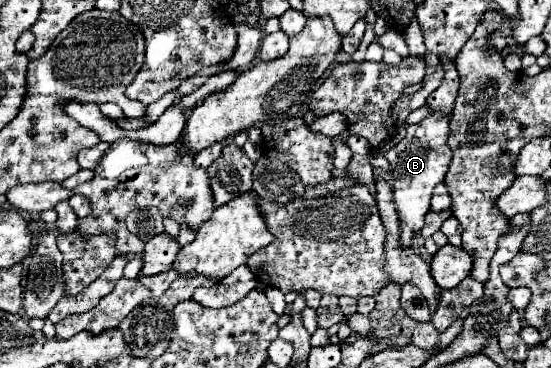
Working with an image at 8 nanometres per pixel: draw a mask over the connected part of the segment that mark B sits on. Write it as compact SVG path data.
M431 114L423 122L407 126L405 138L399 144L395 144L391 150L385 152L391 164L391 176L393 176L393 202L395 202L397 216L399 216L401 250L411 248L415 234L423 228L423 218L429 212L429 200L431 200L433 188L447 174L449 158L451 158L447 136L449 136L449 116Z

